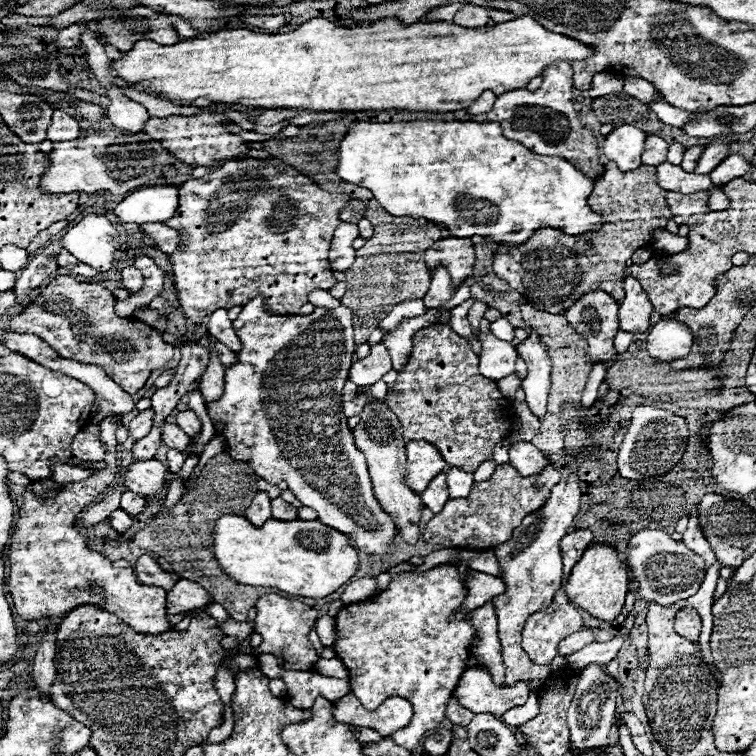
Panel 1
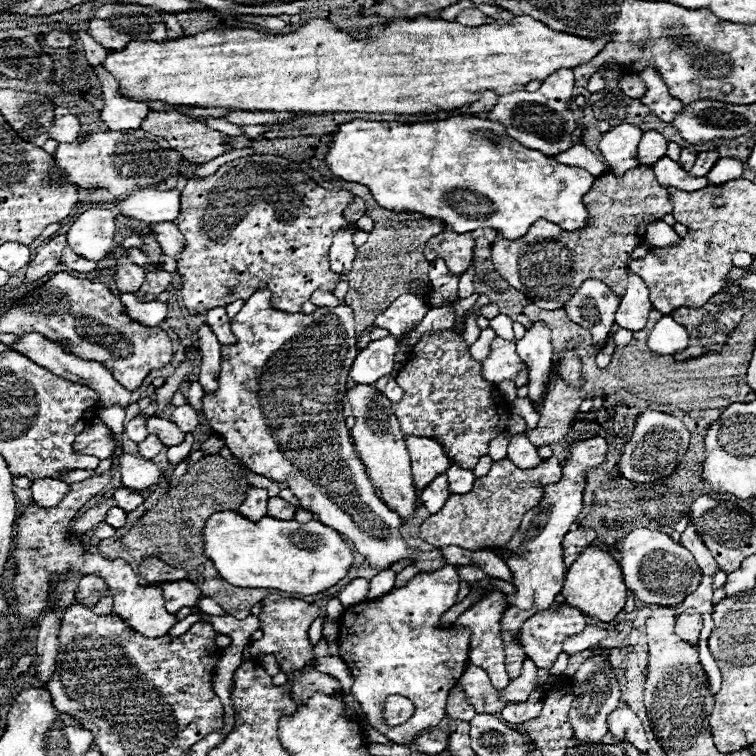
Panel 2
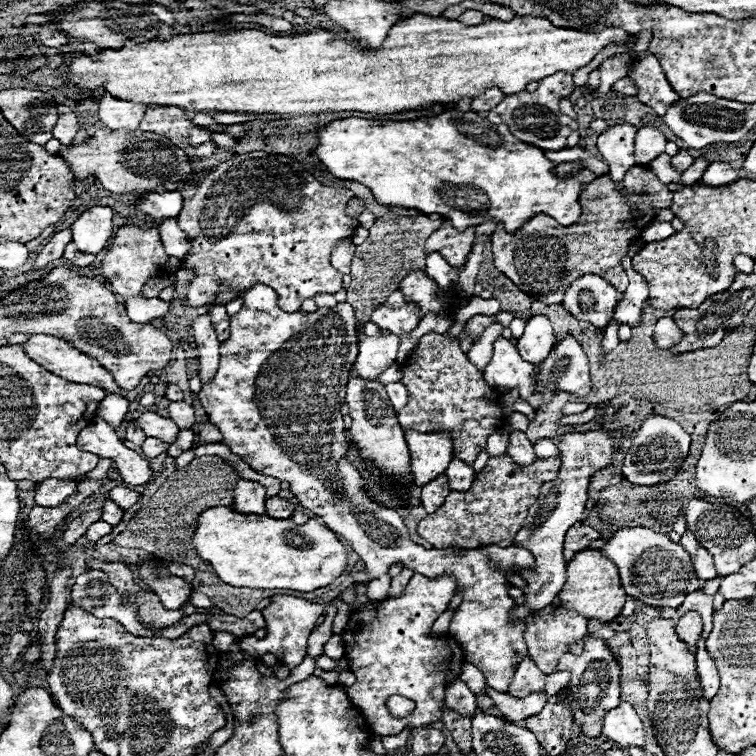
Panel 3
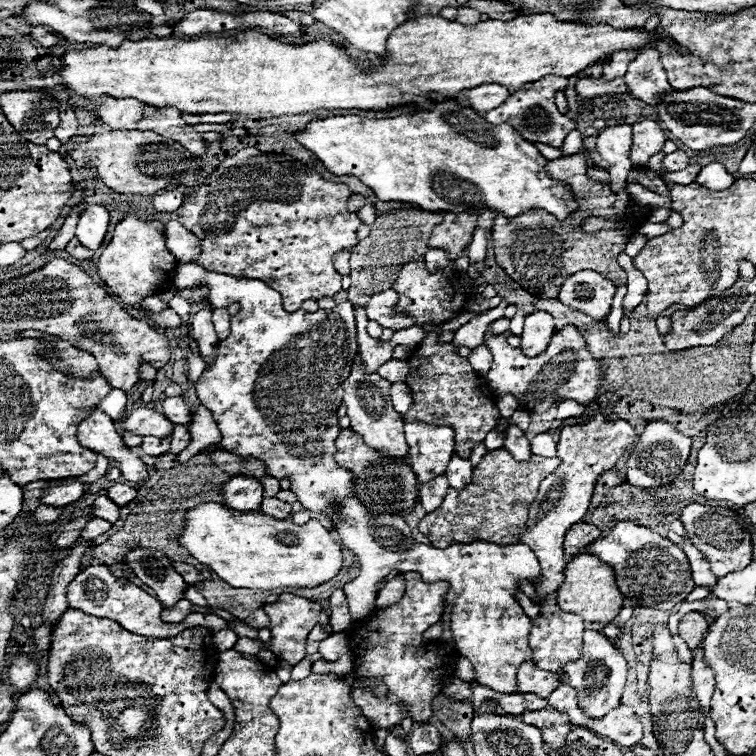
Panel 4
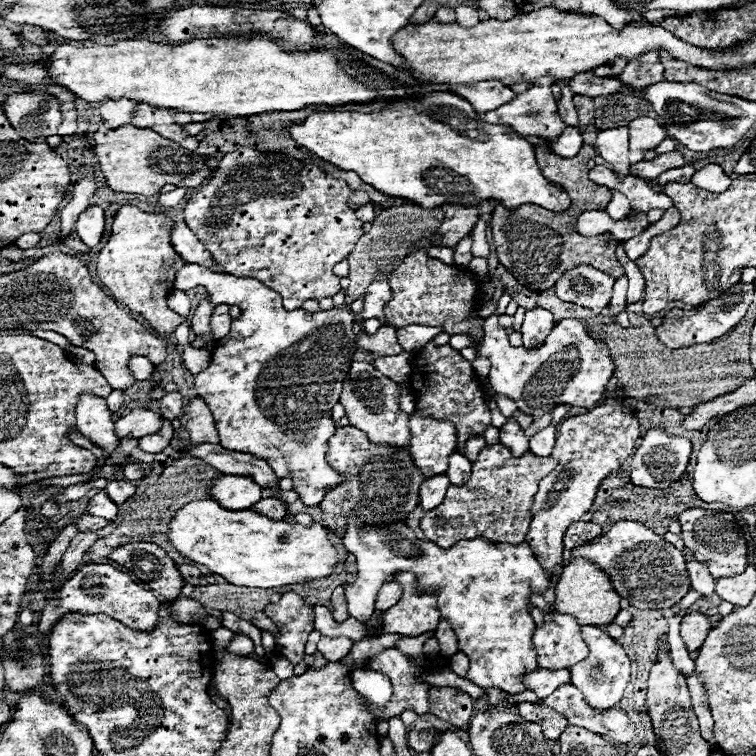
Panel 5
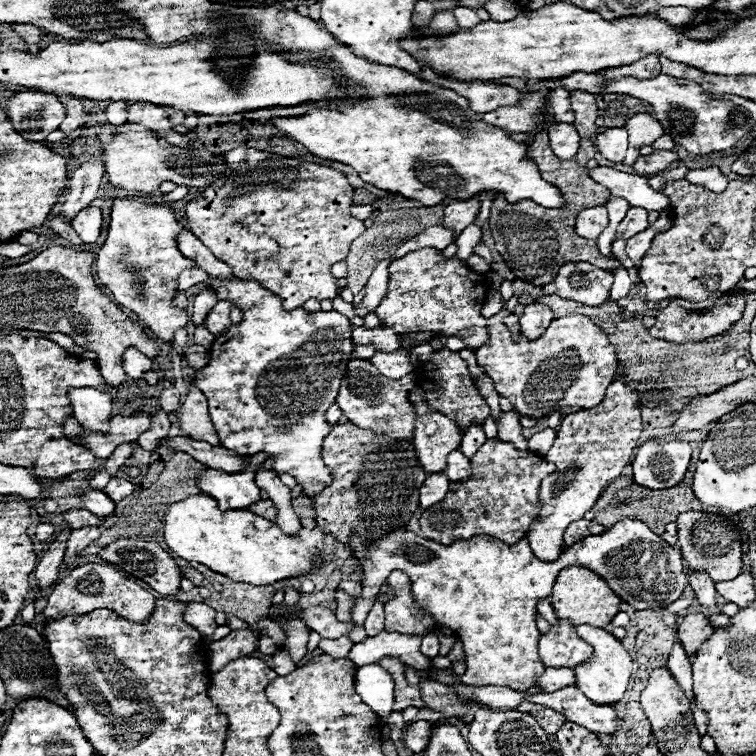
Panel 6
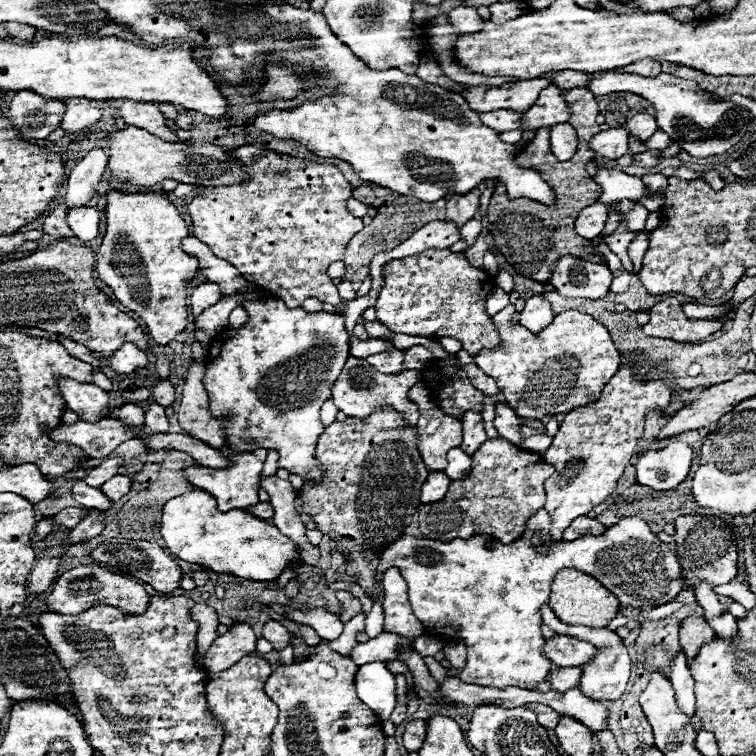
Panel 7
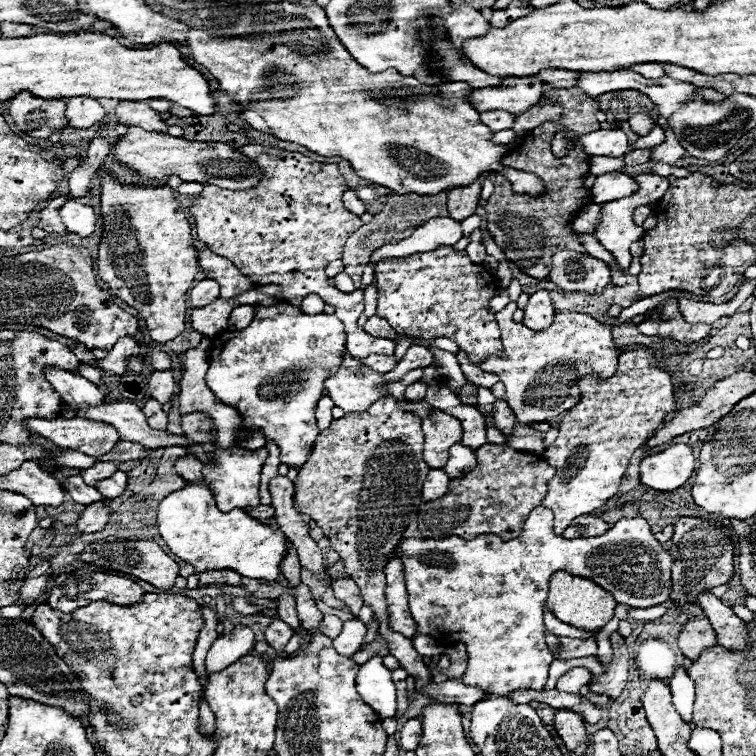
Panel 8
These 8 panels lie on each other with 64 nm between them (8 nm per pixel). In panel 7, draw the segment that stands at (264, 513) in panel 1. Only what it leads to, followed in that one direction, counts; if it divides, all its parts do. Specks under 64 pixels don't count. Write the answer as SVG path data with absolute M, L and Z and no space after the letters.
M226 448L222 454L230 460L228 468L206 468L206 466L194 464L194 466L186 468L186 472L184 472L186 480L192 482L196 488L210 492L218 502L218 510L222 510L222 512L228 512L234 508L248 508L248 506L258 504L260 474L262 474L262 464L266 460L268 450L258 448L254 452L232 452Z

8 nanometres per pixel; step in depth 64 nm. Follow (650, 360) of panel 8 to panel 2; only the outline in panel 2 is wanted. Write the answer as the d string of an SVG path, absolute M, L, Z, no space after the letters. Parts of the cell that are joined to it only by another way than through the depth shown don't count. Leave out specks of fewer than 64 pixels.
M594 436L588 440L574 440L568 444L568 458L562 466L562 480L556 484L548 484L544 488L544 496L538 502L538 506L530 508L514 534L514 538L506 544L506 550L512 550L514 556L506 558L504 562L510 566L510 572L514 576L516 594L510 594L508 608L502 616L502 638L506 646L506 668L510 678L516 678L522 670L522 662L526 660L526 654L518 642L514 642L516 634L522 628L522 622L536 612L546 610L556 594L560 594L564 584L566 566L562 562L562 538L570 530L570 526L576 522L576 518L582 512L582 492L586 484L586 472L590 468L600 466L606 460L608 442L602 436Z

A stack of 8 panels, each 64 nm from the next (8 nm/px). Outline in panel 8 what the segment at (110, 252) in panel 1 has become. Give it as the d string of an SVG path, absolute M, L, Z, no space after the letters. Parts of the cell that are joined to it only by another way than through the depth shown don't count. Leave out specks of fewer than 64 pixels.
M68 200L60 208L60 220L66 226L66 230L70 230L82 238L88 238L96 228L94 210L90 206L76 202L76 200Z

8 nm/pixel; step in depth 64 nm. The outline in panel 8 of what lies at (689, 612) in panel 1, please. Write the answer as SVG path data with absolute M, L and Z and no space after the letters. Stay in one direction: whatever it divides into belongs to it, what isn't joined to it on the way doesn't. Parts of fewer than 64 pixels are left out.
M692 618L682 626L682 632L678 636L678 646L688 660L700 658L706 648L716 644L716 632L706 618Z

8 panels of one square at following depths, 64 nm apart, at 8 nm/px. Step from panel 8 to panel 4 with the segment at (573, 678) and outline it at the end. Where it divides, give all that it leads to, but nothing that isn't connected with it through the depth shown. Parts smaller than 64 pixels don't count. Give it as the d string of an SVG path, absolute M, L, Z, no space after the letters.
M526 662L518 668L518 692L534 692L540 698L548 698L560 684L564 674L546 674L546 670L538 670L532 662Z

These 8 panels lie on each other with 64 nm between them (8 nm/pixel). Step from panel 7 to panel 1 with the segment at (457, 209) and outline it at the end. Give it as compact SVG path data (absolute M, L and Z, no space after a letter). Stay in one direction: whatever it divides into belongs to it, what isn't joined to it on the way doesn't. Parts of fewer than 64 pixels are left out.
M454 236L442 238L434 242L424 254L426 254L426 266L430 270L436 268L438 264L448 268L454 286L460 286L472 274L474 246L470 238L454 238Z

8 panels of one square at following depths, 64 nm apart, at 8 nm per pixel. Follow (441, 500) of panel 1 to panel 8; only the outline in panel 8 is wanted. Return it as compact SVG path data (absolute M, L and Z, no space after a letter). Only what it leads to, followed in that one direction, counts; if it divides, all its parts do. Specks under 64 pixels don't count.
M430 470L422 488L422 498L424 500L434 500L434 498L442 498L442 494L446 494L448 490L448 474L444 470Z

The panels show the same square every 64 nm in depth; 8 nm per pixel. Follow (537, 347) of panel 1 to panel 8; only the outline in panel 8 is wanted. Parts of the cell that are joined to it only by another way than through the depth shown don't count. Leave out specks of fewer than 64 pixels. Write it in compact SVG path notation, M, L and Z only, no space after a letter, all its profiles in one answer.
M538 290L530 296L528 306L524 308L524 324L530 326L530 330L544 330L554 320L554 306L548 290Z

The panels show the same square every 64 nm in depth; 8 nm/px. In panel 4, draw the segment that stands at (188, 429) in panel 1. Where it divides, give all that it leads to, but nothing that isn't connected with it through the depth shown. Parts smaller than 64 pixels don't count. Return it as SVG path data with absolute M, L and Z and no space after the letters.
M172 396L172 398L166 398L162 402L162 408L164 408L164 416L174 422L174 424L188 424L190 422L190 412L186 408L186 402L182 396Z

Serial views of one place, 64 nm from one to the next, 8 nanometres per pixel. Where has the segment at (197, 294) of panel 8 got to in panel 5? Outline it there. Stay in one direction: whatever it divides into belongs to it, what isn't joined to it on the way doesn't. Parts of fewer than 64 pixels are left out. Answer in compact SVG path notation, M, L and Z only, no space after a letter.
M202 298L198 302L198 306L194 308L194 314L192 314L192 330L194 334L198 336L210 336L210 310L214 310L214 302L210 302L210 298Z

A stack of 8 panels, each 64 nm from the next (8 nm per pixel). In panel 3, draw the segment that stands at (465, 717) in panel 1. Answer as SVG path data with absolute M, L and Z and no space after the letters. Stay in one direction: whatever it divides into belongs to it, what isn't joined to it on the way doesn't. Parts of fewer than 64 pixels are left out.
M454 680L446 688L446 706L460 712L460 714L474 714L476 710L476 696L470 692L470 688L462 680Z

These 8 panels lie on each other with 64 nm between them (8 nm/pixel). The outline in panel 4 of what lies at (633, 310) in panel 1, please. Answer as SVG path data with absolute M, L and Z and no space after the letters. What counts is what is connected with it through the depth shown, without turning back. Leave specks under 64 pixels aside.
M624 252L618 256L618 264L620 264L620 266L626 270L626 274L628 274L628 294L626 294L626 298L624 298L624 314L630 314L630 312L642 302L648 284L646 284L646 278L642 276L642 272L634 268L632 258L626 256Z

